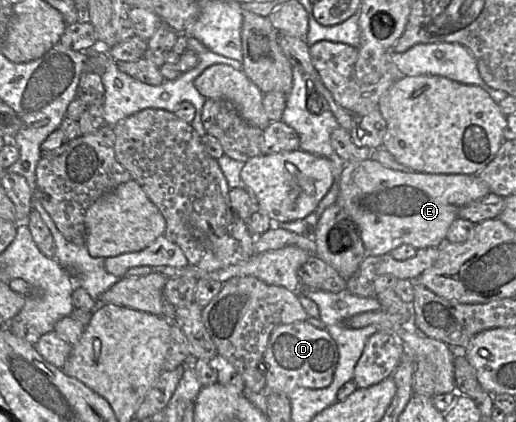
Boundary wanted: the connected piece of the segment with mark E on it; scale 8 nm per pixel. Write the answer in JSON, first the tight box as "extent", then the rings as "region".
{"extent":[337,158,489,256],"region":[[[367,158],[345,164],[337,203],[357,225],[366,256],[380,256],[402,244],[416,249],[441,246],[458,210],[488,193],[489,186],[477,175],[403,172]]]}

